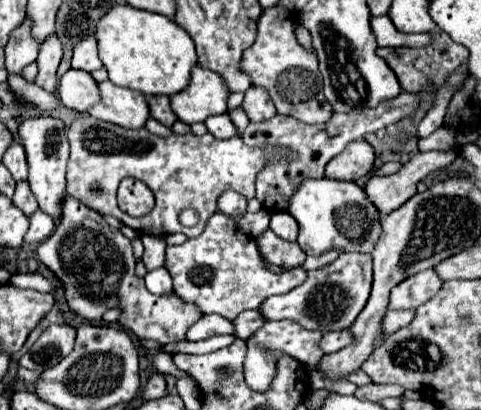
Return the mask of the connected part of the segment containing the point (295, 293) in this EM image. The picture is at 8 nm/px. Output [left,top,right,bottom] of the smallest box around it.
[261,252,373,330]

